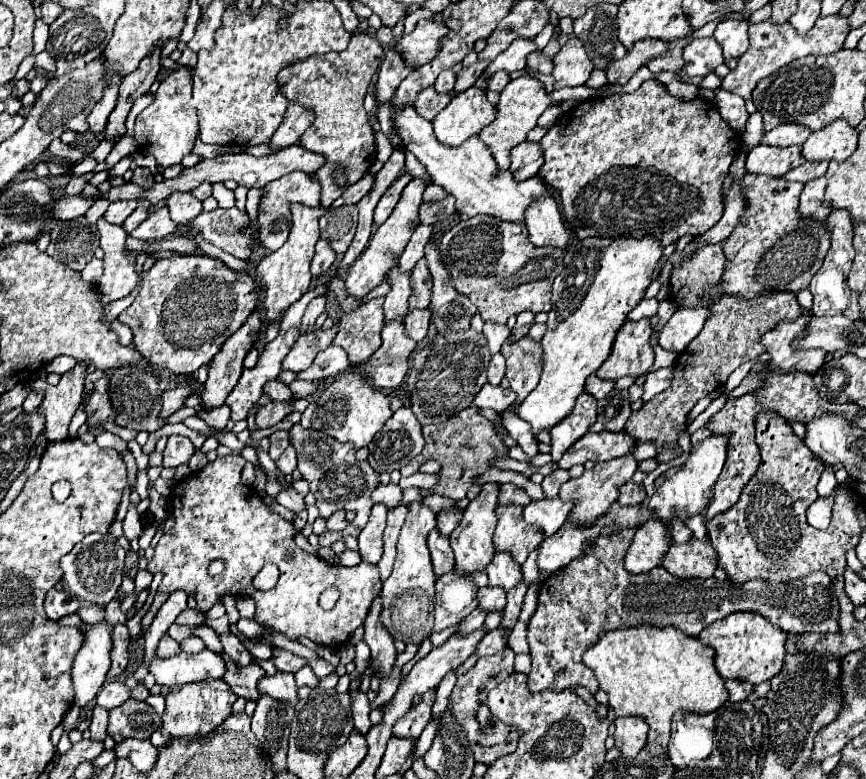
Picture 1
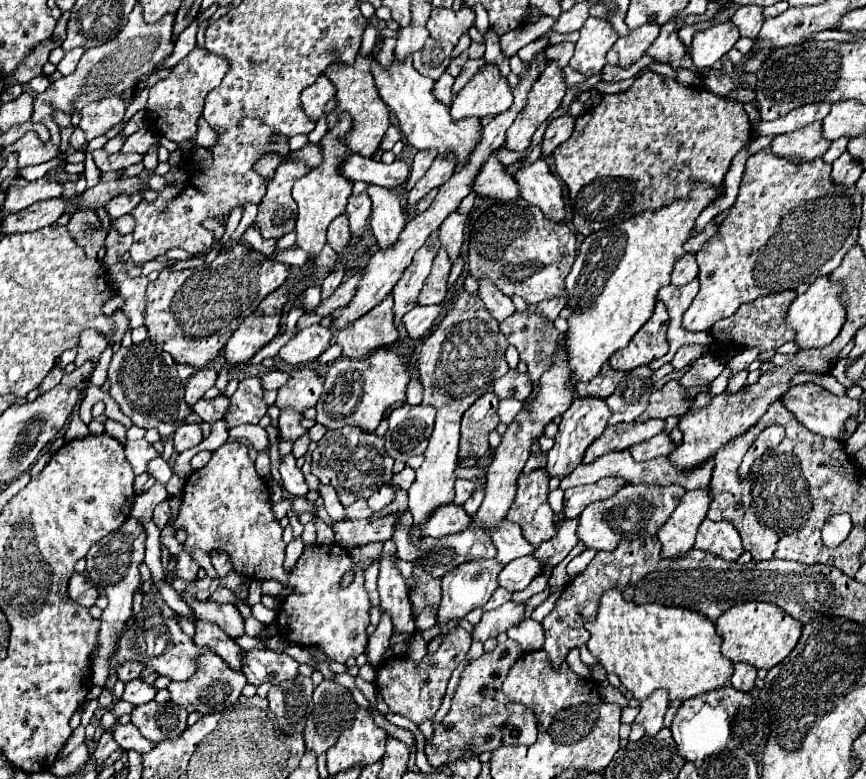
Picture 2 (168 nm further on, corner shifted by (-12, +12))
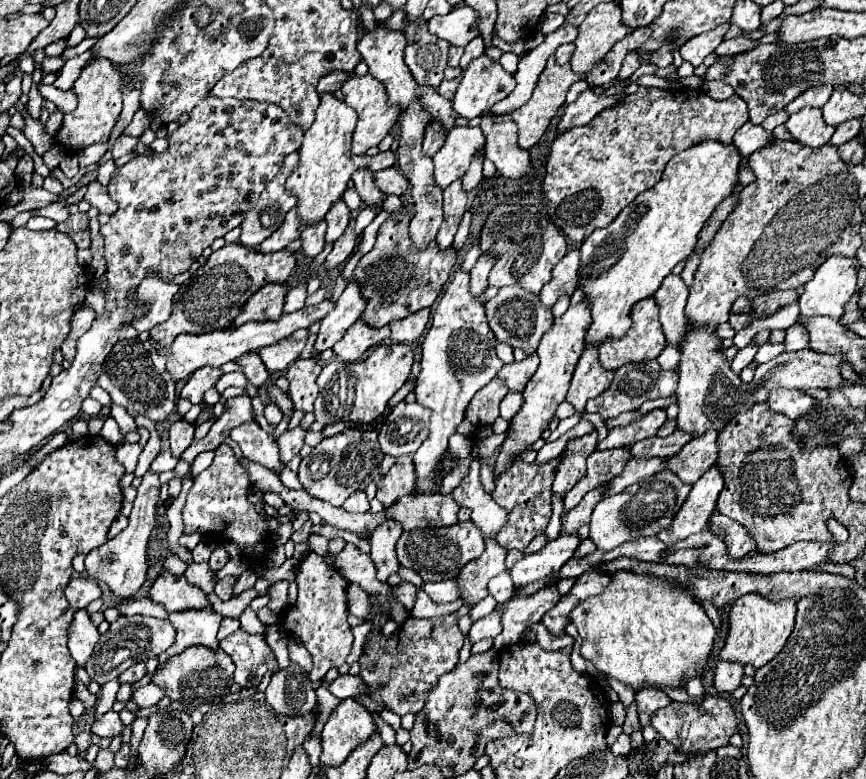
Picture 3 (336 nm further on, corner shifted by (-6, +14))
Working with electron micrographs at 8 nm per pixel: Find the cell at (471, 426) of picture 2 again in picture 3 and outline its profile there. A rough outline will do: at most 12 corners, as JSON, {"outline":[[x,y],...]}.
{"outline":[[495,377],[475,393],[465,419],[473,427],[493,425],[507,385]]}

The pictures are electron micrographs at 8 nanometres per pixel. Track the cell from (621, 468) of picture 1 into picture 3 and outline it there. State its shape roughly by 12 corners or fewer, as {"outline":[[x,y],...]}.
{"outline":[[683,431],[631,445],[635,457],[671,457],[693,437]]}

